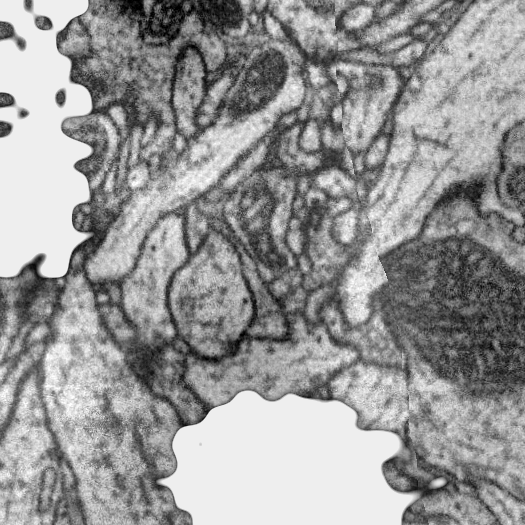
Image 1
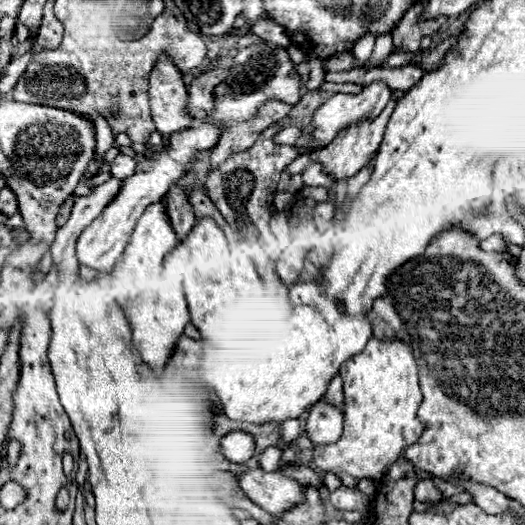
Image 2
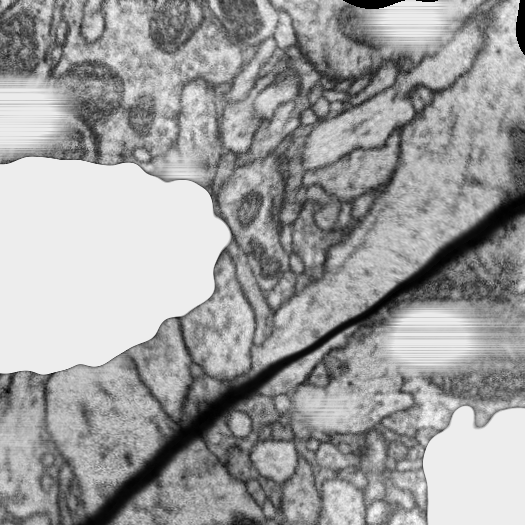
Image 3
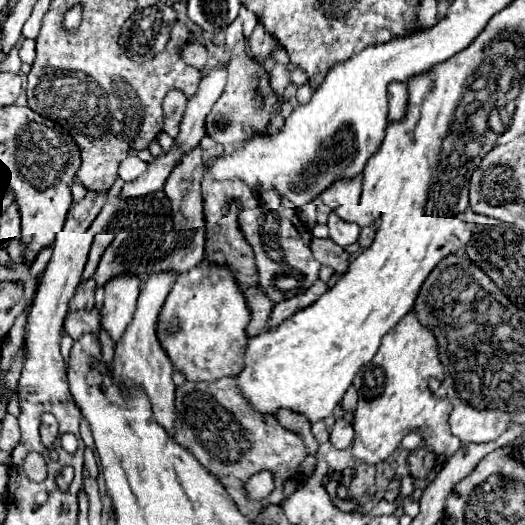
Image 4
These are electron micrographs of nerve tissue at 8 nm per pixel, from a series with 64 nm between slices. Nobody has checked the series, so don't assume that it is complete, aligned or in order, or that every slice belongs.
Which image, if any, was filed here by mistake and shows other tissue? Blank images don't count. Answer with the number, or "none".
none

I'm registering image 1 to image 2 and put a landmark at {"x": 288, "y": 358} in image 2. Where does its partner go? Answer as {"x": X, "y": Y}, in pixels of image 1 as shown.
{"x": 276, "y": 373}

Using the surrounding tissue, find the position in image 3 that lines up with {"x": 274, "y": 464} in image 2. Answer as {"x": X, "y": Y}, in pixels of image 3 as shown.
{"x": 271, "y": 430}

